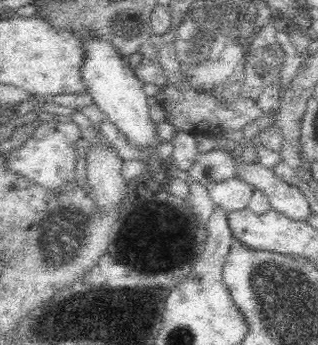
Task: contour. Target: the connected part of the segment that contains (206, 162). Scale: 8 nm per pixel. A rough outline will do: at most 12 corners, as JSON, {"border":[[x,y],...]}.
{"border":[[219,148],[197,154],[189,180],[207,188],[235,178],[235,156]]}

